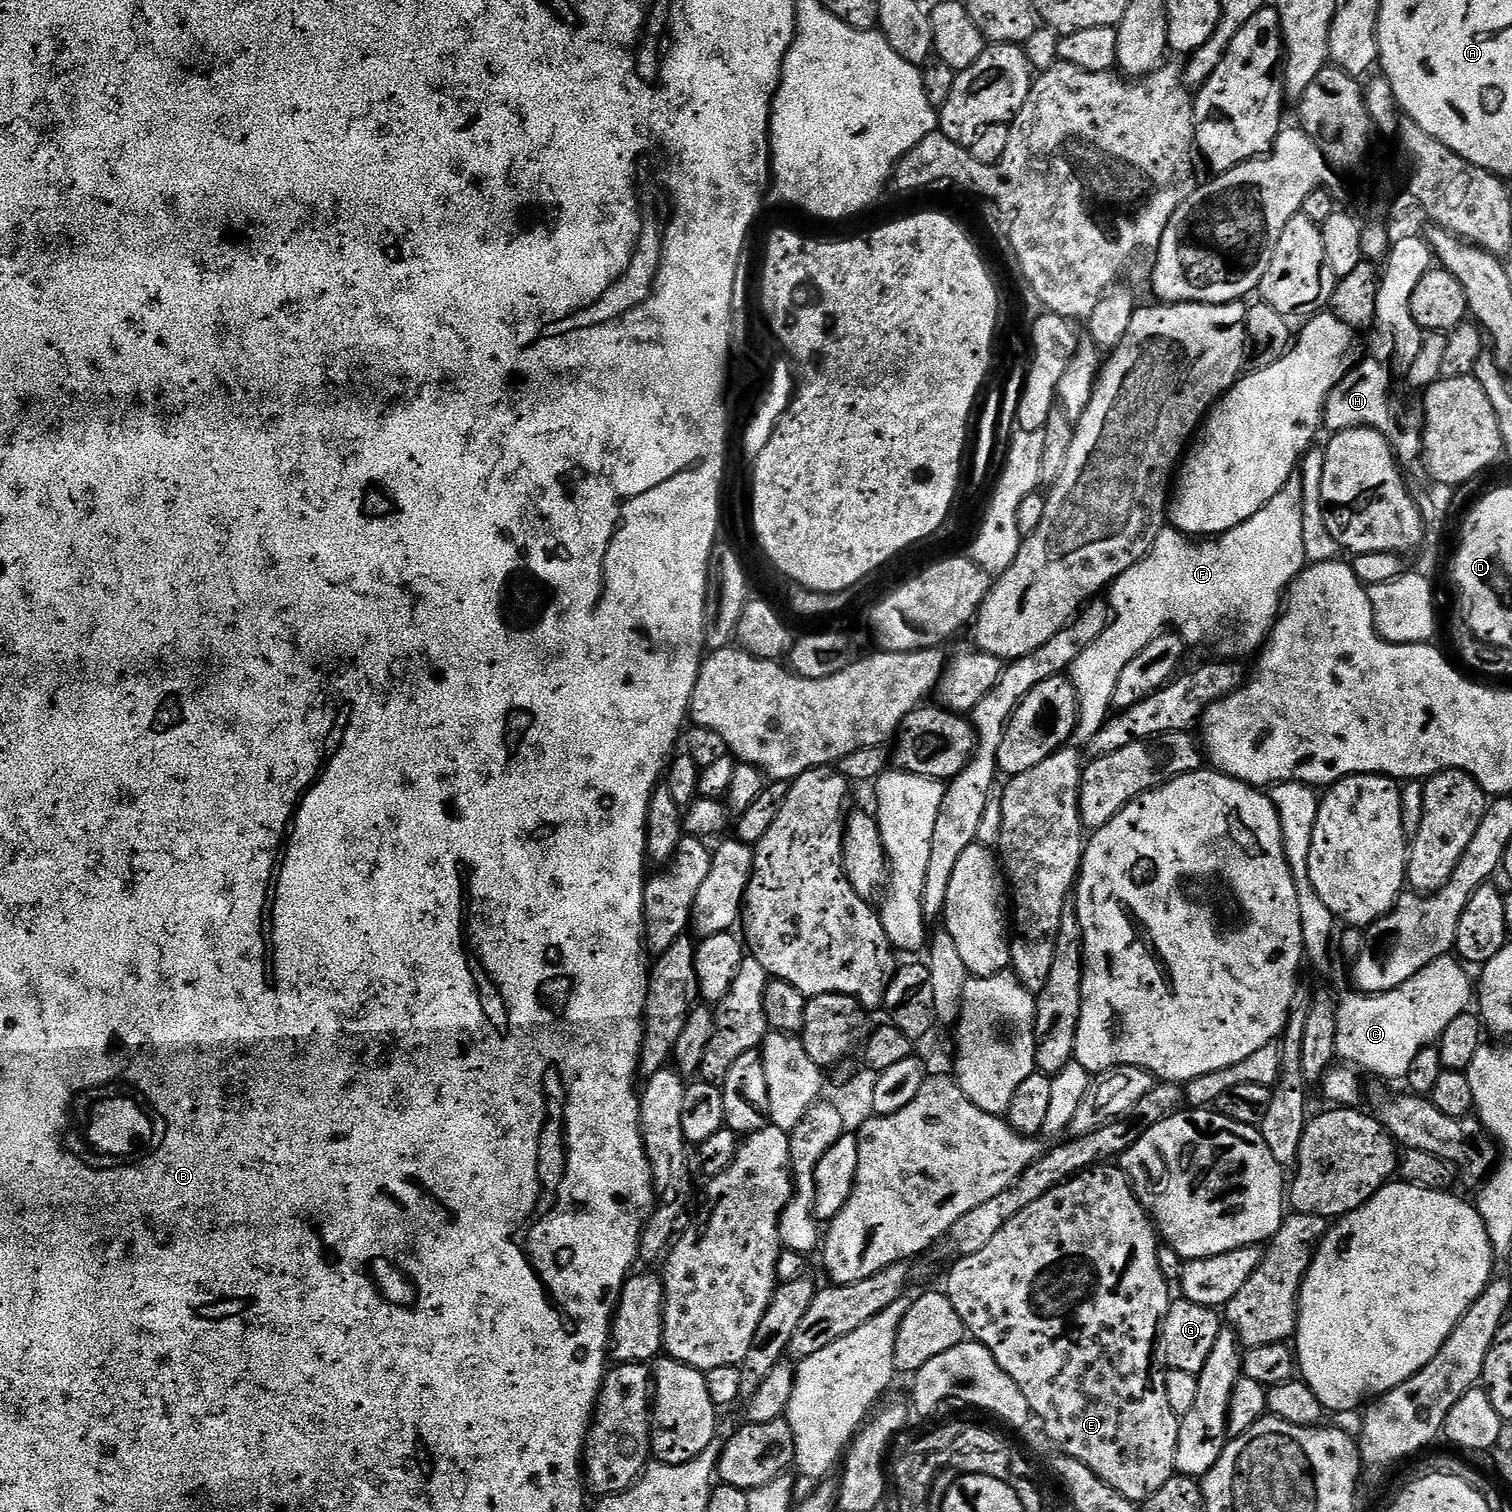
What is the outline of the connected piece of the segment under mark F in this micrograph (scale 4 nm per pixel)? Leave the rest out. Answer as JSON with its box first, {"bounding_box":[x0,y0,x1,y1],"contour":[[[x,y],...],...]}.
{"bounding_box":[1070,474,1306,749],"contour":[[[1293,474],[1286,486],[1282,486],[1282,490],[1278,490],[1278,494],[1274,494],[1274,498],[1266,502],[1266,506],[1262,506],[1258,514],[1246,518],[1246,522],[1215,538],[1193,542],[1185,533],[1165,526],[1149,552],[1137,564],[1130,566],[1130,570],[1112,581],[1111,616],[1106,630],[1100,635],[1098,642],[1082,650],[1070,669],[1078,705],[1078,719],[1076,729],[1072,731],[1071,743],[1077,749],[1087,749],[1094,734],[1102,730],[1104,721],[1113,711],[1114,686],[1118,686],[1118,678],[1122,675],[1126,662],[1130,662],[1130,658],[1134,658],[1165,630],[1174,630],[1175,635],[1181,636],[1188,646],[1213,644],[1220,651],[1217,653],[1224,658],[1244,658],[1240,656],[1248,656],[1251,652],[1252,655],[1259,653],[1268,635],[1272,633],[1272,627],[1276,625],[1276,617],[1282,611],[1282,597],[1306,567],[1302,534],[1303,501],[1302,478]]]}

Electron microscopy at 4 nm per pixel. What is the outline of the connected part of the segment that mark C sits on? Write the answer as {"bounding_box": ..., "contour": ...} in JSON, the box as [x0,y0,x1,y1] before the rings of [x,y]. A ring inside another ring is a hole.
{"bounding_box":[1336,955,1474,1081],"contour":[[[1451,955],[1439,956],[1437,960],[1430,962],[1430,966],[1414,974],[1410,982],[1402,982],[1402,986],[1389,992],[1361,994],[1349,990],[1340,994],[1336,1010],[1337,1057],[1361,1073],[1373,1072],[1376,1075],[1374,1077],[1385,1081],[1403,1081],[1419,1052],[1435,1045],[1446,1026],[1450,1026],[1454,1018],[1473,1007],[1474,980],[1473,977],[1472,980],[1468,977],[1467,970],[1469,971],[1459,959]]]}

